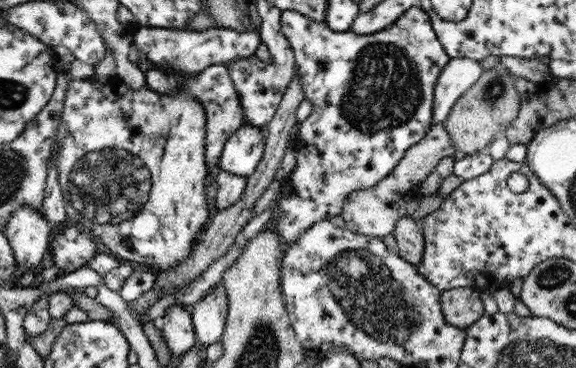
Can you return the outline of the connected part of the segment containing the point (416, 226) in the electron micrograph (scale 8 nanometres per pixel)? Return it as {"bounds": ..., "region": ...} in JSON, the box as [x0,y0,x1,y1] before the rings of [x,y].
{"bounds":[393,216,426,265],"region":[[[405,216],[395,225],[393,235],[398,244],[398,256],[412,265],[419,265],[426,245],[420,224]]]}

